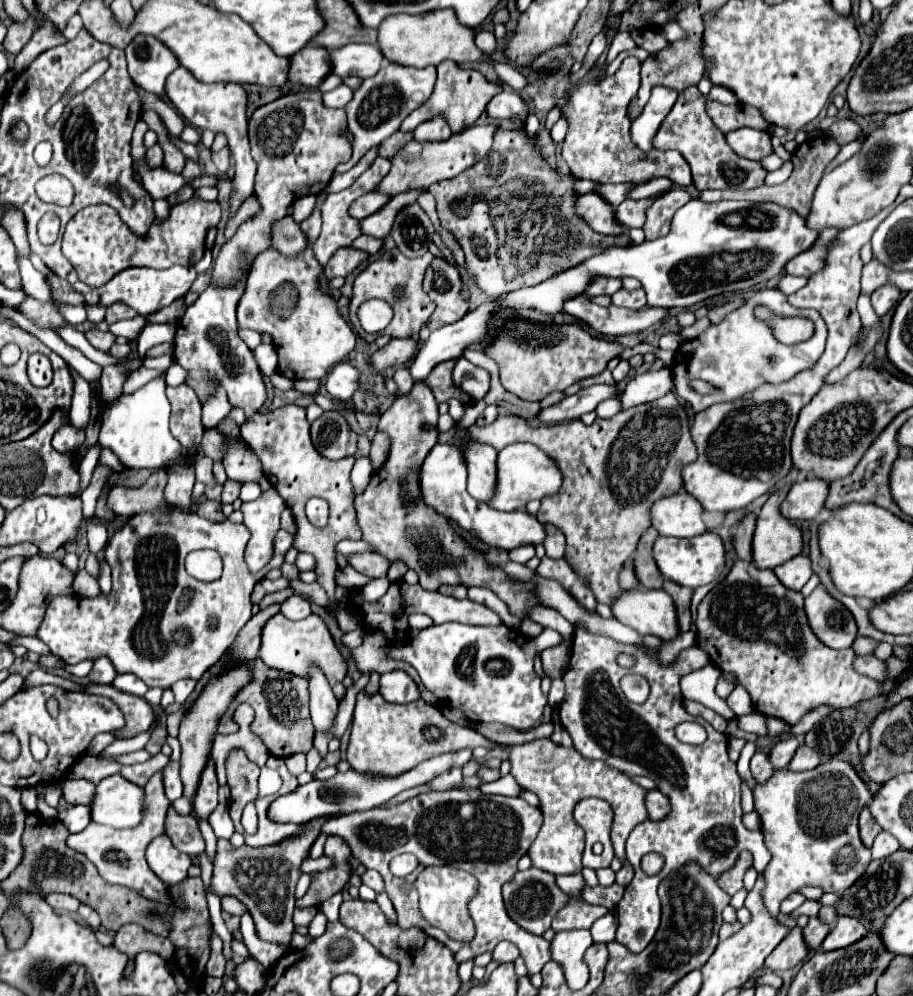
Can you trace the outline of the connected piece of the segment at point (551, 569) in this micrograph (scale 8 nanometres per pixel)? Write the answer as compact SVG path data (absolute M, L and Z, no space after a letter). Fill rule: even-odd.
M543 557L541 559L541 565L537 567L537 573L541 577L547 577L547 579L555 579L559 583L563 583L565 589L571 591L573 597L577 597L587 609L595 611L595 597L591 595L591 589L587 589L587 579L579 579L579 575L575 575L573 567L561 557L561 559L551 559L551 557Z

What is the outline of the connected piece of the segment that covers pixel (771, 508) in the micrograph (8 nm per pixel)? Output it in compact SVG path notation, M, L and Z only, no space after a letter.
M787 487L775 489L757 515L751 553L753 563L761 569L773 569L789 561L791 557L799 555L803 547L801 531L779 513L779 503L785 499L785 495Z

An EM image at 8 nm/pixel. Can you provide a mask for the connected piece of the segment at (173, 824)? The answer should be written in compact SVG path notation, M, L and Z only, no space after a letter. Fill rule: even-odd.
M169 807L169 811L167 811L165 835L173 841L173 845L179 851L187 853L191 859L195 859L195 855L205 851L205 841L201 837L199 827L197 827L197 819L183 817L173 807Z

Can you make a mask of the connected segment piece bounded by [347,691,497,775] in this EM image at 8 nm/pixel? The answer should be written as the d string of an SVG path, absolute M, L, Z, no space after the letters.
M361 691L353 713L347 761L353 769L359 769L359 771L373 771L381 775L401 775L417 767L421 761L431 759L435 755L443 755L465 747L473 749L479 745L489 749L497 747L481 733L445 719L445 715L437 707L425 703L423 699L417 699L407 705L395 705L395 703L387 703L379 693L367 697Z

